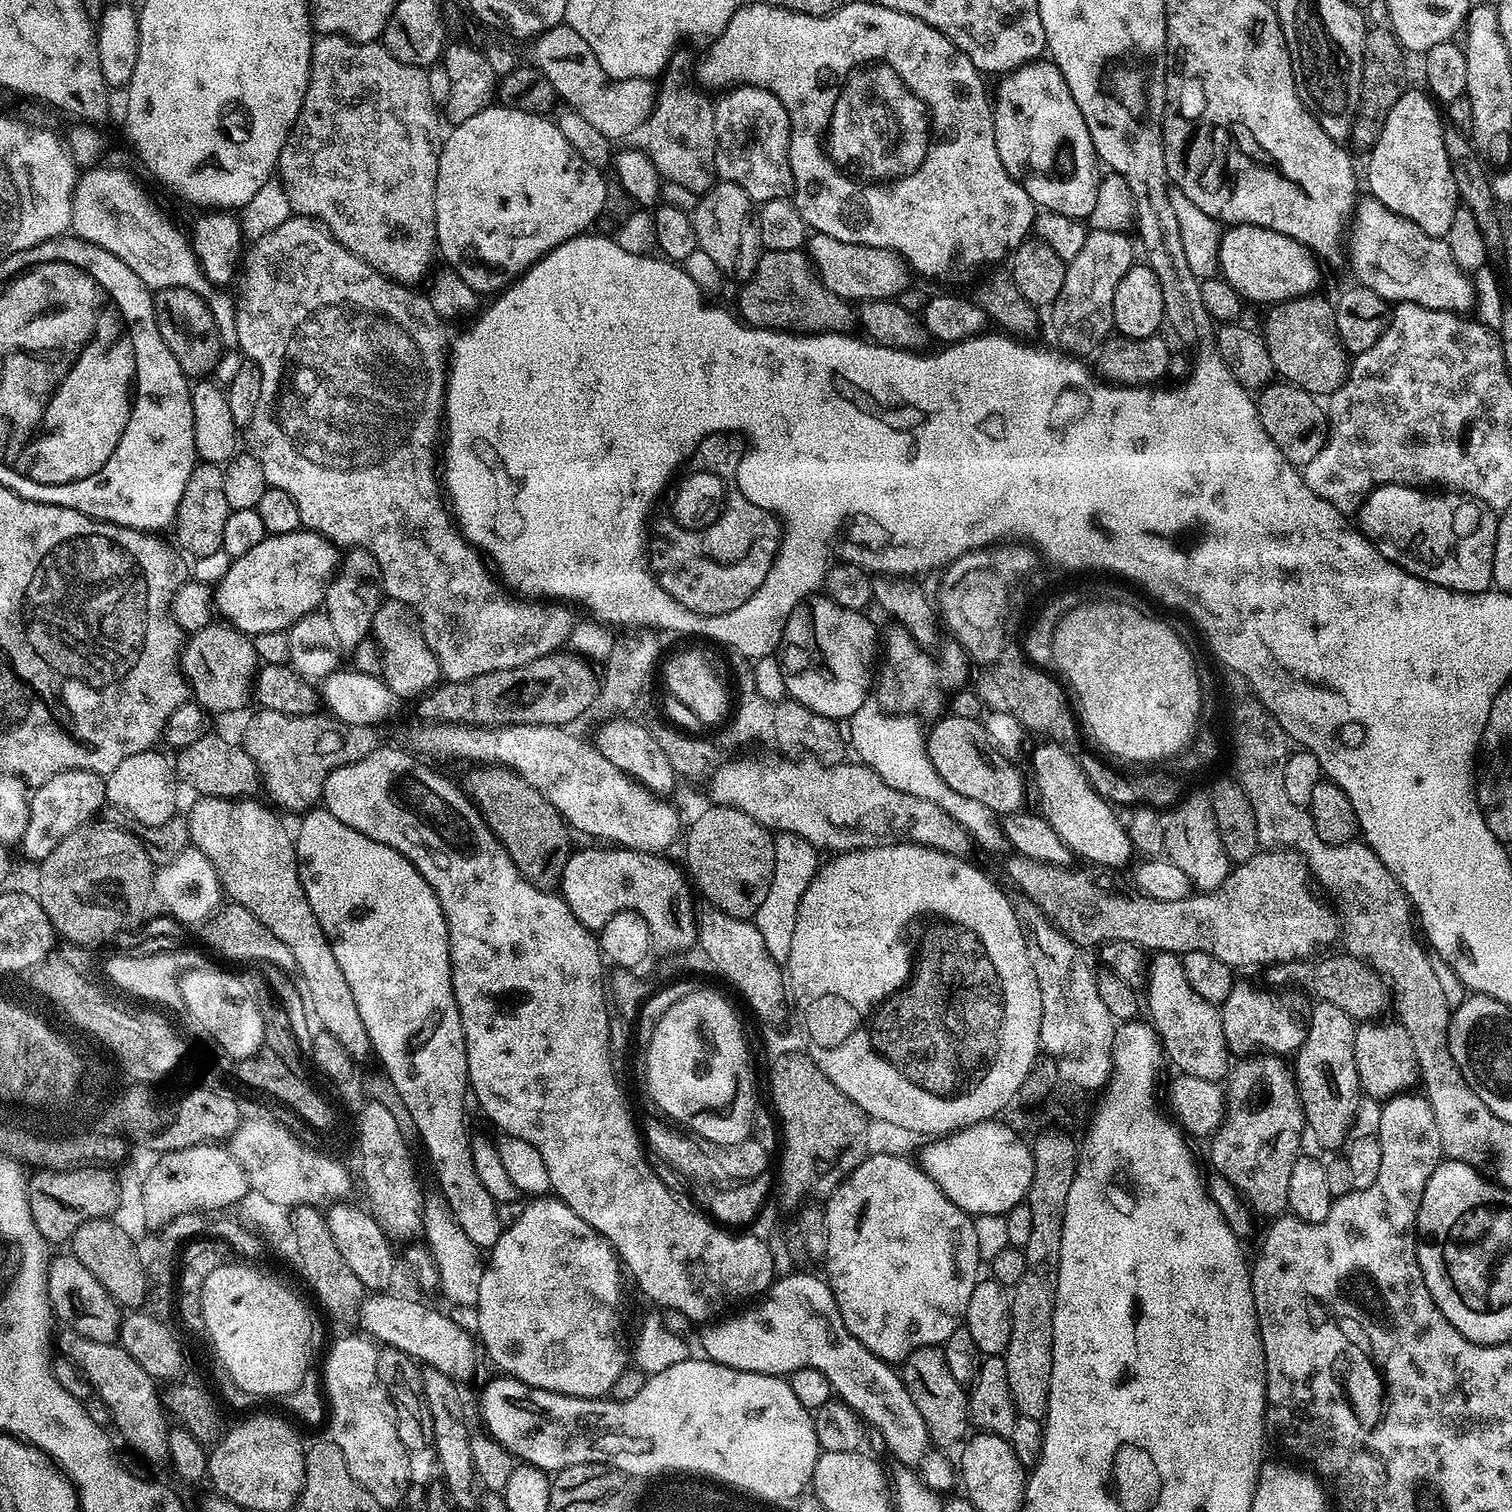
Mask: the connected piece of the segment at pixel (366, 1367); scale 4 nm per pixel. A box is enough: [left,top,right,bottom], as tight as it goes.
[322,1336,413,1510]

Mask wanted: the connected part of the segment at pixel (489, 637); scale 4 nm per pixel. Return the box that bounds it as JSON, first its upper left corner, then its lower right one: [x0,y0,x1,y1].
[234,214,574,681]

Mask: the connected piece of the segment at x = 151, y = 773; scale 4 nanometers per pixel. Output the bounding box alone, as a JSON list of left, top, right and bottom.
[105,750,178,828]

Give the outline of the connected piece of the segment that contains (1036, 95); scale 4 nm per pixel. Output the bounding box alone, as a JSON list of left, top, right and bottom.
[992,58,1098,221]

